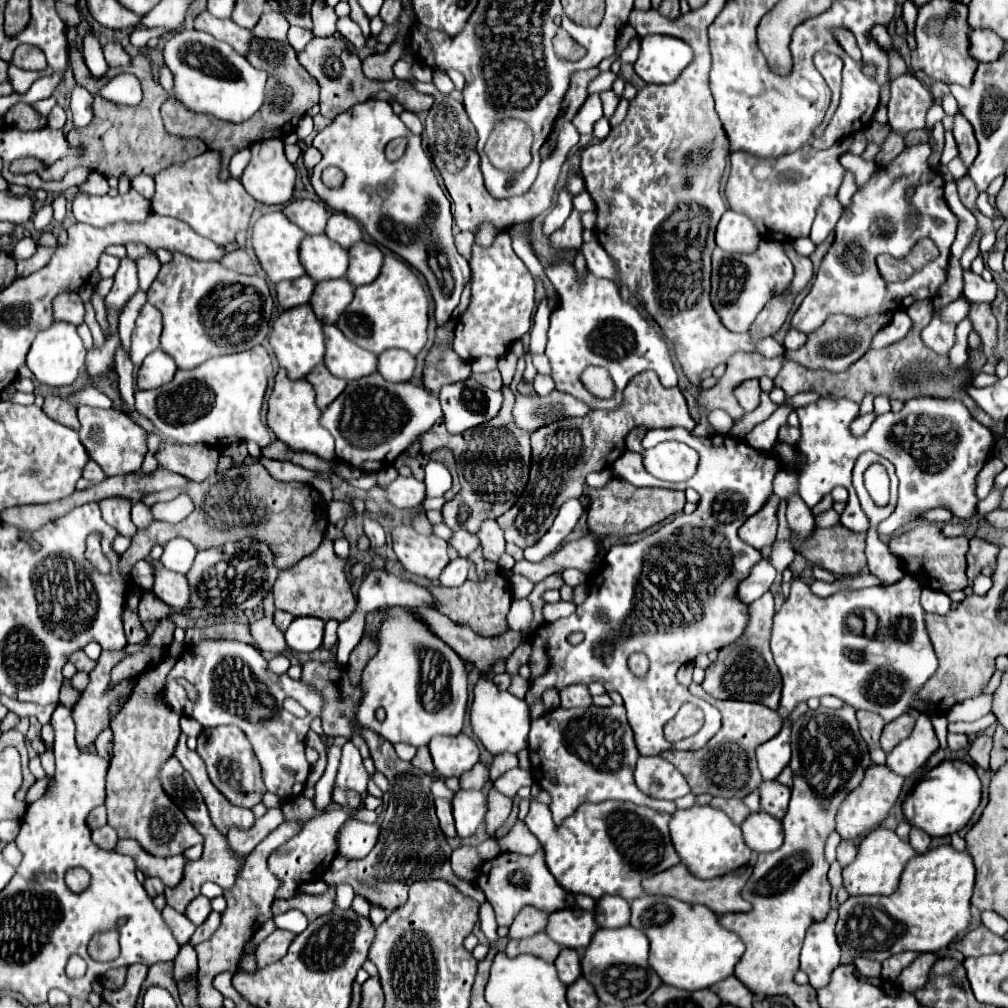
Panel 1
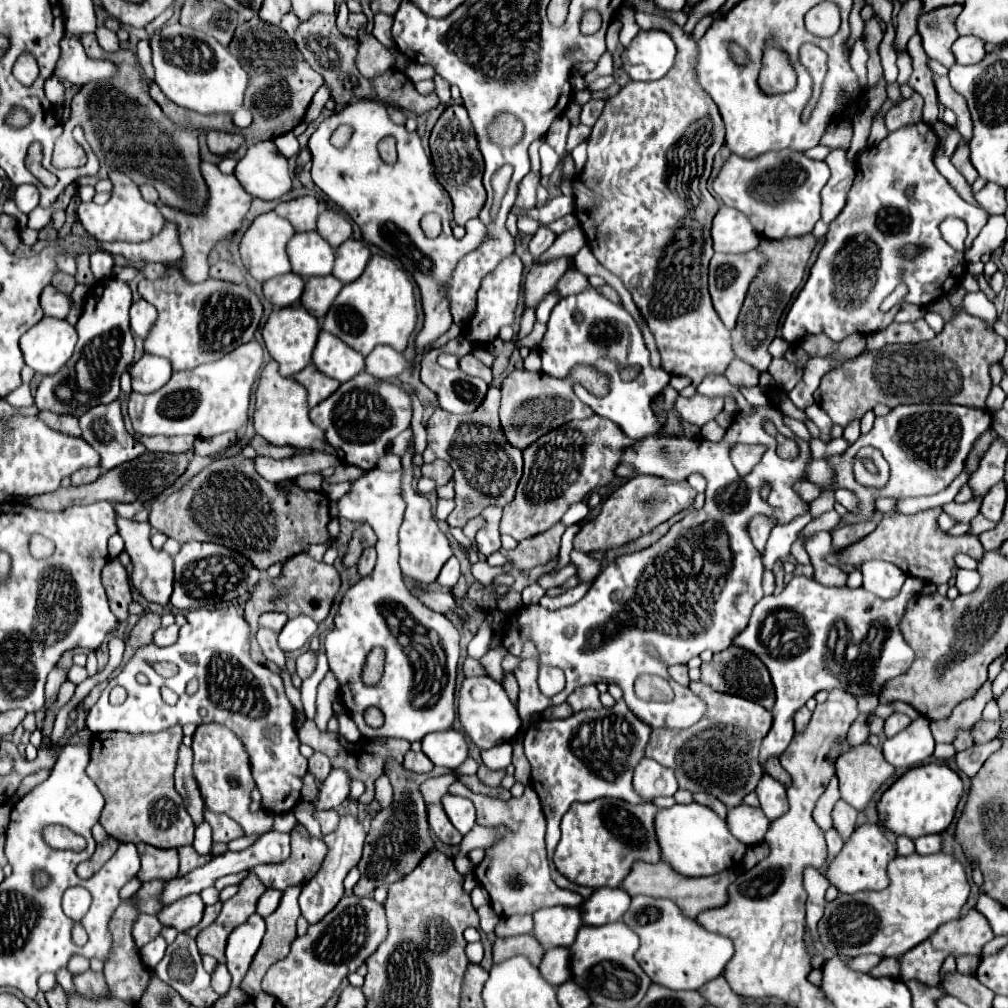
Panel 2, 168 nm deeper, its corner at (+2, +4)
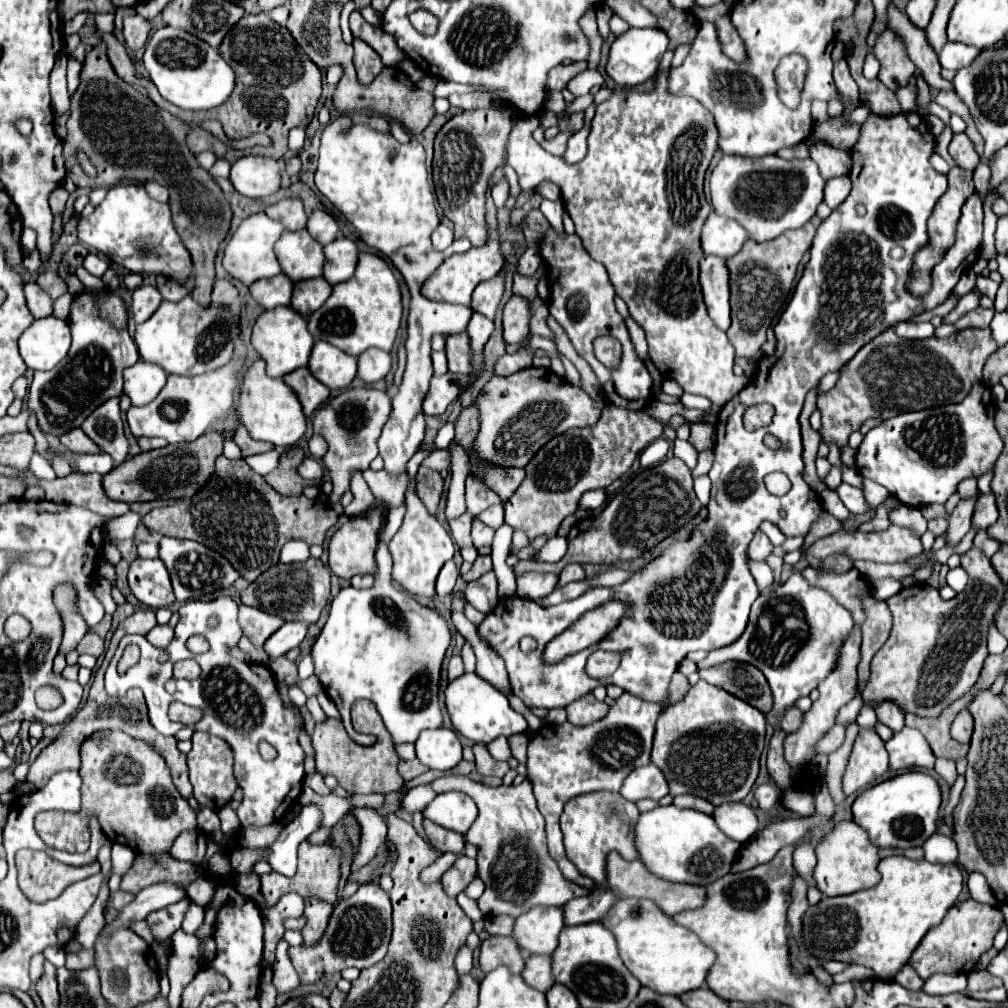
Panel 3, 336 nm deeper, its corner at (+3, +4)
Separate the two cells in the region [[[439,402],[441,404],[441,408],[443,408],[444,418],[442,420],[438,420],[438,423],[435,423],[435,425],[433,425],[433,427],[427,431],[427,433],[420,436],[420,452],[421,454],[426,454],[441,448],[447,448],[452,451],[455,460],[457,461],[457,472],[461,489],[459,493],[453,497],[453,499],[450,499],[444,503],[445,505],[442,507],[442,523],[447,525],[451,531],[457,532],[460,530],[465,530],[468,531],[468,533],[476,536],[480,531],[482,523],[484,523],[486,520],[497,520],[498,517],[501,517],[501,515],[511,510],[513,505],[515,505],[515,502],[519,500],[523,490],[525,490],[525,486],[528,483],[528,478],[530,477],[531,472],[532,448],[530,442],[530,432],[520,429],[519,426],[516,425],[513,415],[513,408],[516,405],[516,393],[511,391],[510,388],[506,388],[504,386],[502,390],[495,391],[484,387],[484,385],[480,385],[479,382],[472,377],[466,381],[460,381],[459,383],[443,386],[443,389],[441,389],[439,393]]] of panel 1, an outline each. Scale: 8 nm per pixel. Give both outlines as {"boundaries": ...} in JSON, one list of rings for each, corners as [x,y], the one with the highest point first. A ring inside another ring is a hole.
{"boundaries":[[[[474,377],[445,385],[439,393],[448,433],[461,434],[494,419],[503,406],[502,390],[480,385]]],[[[504,386],[502,392],[503,406],[499,414],[487,423],[461,434],[452,434],[448,433],[442,419],[420,436],[421,454],[447,448],[457,461],[461,489],[442,507],[442,523],[451,531],[465,530],[474,536],[478,535],[482,523],[497,520],[513,508],[528,483],[532,458],[530,432],[520,429],[515,423],[513,408],[516,405],[516,393]]]]}

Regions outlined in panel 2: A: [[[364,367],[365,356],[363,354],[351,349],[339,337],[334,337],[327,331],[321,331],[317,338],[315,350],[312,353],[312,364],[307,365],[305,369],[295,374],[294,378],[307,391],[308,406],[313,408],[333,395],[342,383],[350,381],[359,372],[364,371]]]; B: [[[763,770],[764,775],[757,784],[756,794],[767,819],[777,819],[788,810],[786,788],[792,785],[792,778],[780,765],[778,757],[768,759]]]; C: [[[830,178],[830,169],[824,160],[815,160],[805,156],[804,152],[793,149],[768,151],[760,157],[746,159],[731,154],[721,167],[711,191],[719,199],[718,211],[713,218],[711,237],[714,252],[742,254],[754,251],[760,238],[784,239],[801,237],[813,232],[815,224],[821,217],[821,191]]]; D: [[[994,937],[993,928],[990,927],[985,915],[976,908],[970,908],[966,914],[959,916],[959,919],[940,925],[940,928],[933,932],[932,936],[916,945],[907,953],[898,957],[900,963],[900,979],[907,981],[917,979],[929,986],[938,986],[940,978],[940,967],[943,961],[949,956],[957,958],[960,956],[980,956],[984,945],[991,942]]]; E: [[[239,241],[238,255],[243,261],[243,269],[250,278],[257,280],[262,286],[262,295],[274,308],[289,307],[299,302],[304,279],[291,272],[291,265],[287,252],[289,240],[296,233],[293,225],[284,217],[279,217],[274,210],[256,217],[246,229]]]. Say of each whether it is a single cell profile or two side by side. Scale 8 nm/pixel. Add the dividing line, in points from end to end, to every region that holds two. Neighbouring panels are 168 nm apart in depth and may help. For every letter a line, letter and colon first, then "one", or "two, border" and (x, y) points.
A: two, border (312, 364), (326, 376), (336, 379), (341, 384)
B: two, border (764, 772), (777, 779), (785, 788)
C: two, border (719, 203), (724, 203), (743, 213), (759, 238)
D: one
E: two, border (290, 272), (268, 278), (261, 284)

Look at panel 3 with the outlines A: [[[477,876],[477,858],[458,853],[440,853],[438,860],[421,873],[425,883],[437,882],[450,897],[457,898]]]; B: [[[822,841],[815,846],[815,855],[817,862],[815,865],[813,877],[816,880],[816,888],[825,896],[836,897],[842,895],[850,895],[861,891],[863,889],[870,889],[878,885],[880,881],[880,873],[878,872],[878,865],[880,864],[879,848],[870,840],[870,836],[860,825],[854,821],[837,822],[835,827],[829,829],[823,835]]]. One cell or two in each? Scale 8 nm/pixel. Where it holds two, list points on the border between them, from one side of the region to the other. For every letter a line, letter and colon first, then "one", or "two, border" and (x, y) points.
A: two, border (461, 854), (441, 875), (439, 883)
B: one

